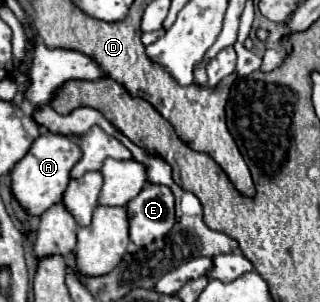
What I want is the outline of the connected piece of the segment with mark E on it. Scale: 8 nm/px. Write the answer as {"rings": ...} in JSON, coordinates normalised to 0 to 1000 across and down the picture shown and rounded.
{"rings":[[[463,609],[394,682],[406,728],[406,795],[425,815],[456,815],[506,788],[544,748],[544,642],[525,616]]]}

